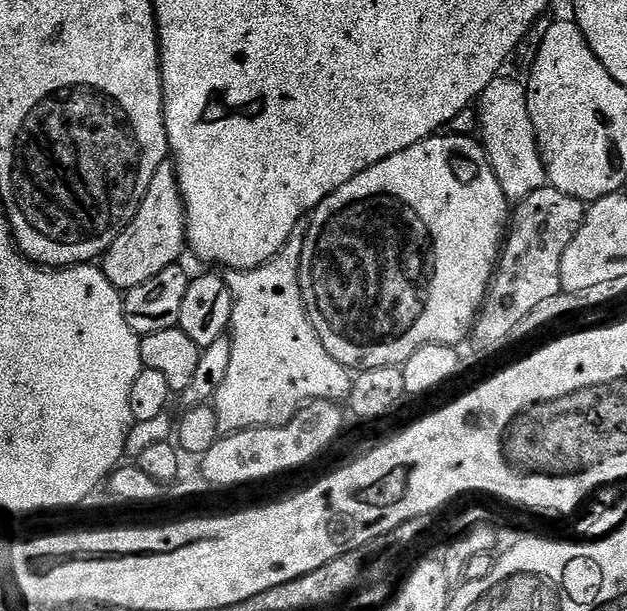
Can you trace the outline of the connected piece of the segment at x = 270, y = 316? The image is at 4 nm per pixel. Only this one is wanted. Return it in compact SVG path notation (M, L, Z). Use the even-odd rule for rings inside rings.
M302 221L291 229L291 237L263 265L250 271L229 271L227 282L233 298L233 312L229 322L231 332L231 365L227 377L214 393L211 406L217 418L217 429L222 436L234 435L252 427L281 427L289 423L307 403L319 399L330 401L348 400L353 388L354 376L319 341L315 325L311 325L305 302L301 296L301 258L308 222Z

